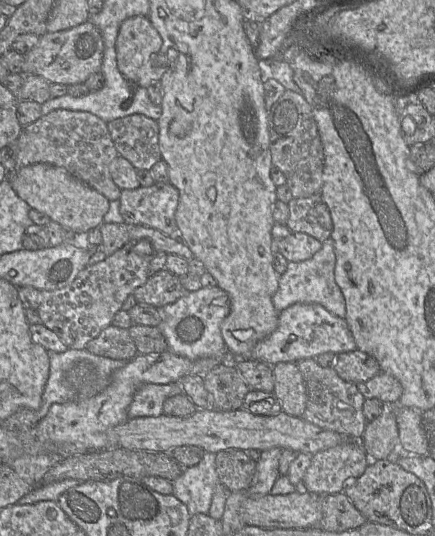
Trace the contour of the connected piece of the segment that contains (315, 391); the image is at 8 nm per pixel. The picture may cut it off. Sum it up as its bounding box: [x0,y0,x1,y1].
[296,358,367,440]

